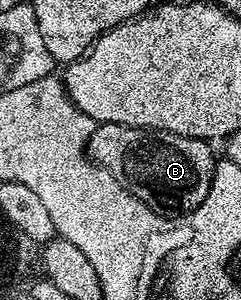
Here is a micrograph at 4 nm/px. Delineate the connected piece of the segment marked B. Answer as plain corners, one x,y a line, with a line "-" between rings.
100,123
86,137
86,153
100,168
106,170
126,191
133,193
155,213
183,215
201,205
212,186
217,158
207,140
163,133
160,129
135,129
122,123

